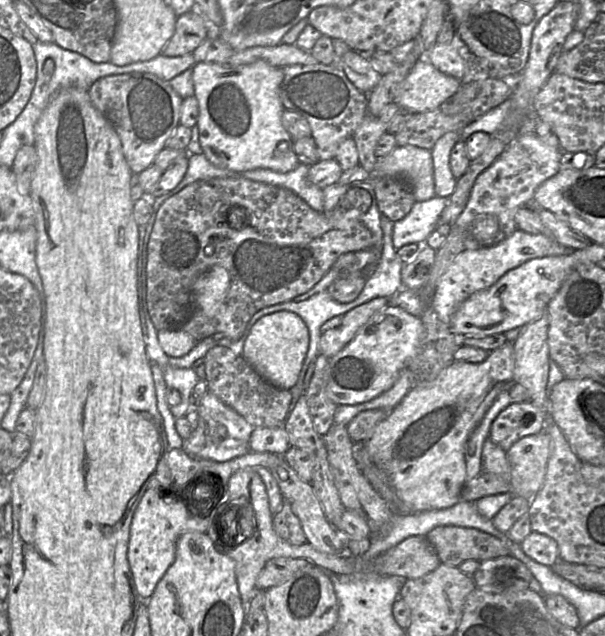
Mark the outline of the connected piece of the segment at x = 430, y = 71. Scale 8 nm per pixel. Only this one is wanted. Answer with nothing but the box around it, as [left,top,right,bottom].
[394,58,461,113]

